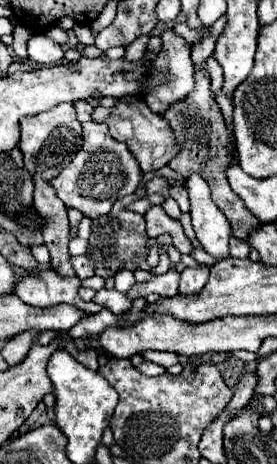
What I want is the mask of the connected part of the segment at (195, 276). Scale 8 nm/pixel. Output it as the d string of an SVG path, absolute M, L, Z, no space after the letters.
M198 265L198 267L186 267L182 271L182 279L180 279L180 293L182 295L194 295L198 293L210 275L210 267L208 265Z

